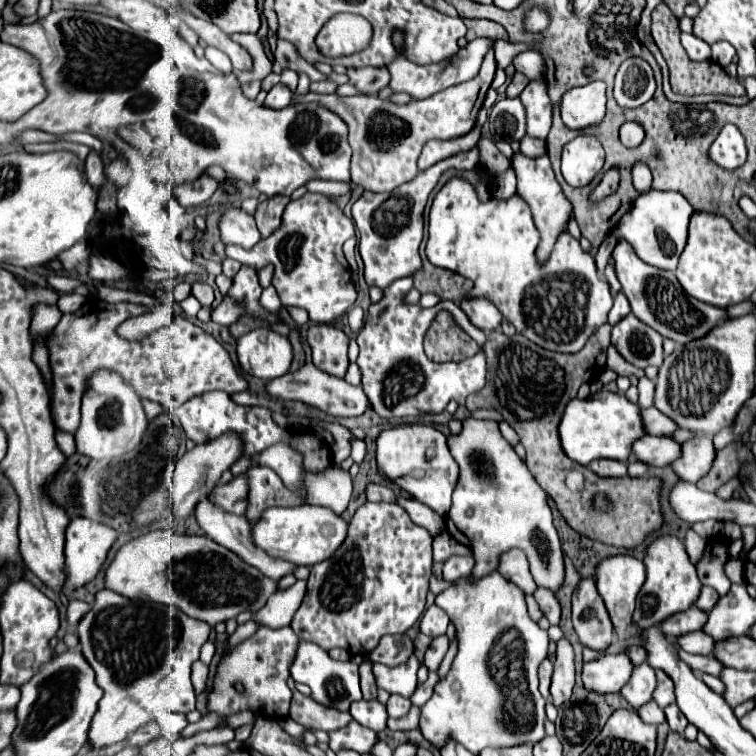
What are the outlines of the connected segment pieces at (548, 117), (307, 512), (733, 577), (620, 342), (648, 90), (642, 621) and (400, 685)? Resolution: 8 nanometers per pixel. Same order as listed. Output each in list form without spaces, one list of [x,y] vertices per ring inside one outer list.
[[[544,79],[530,81],[522,91],[522,105],[528,119],[528,135],[536,139],[546,139],[552,121],[552,103],[548,97],[548,87]]]
[[[270,507],[250,523],[250,537],[254,545],[266,551],[270,557],[312,567],[314,563],[328,559],[336,551],[336,547],[340,547],[342,539],[346,539],[346,527],[348,523],[326,507]]]
[[[730,559],[726,563],[726,575],[732,583],[744,583],[744,579],[742,579],[742,561],[740,559]]]
[[[628,313],[612,327],[612,343],[628,363],[640,369],[662,365],[662,335],[642,323],[634,313]]]
[[[640,57],[626,59],[614,77],[614,99],[624,109],[634,109],[652,99],[656,89],[650,65]]]
[[[662,535],[654,539],[646,549],[644,565],[646,565],[646,583],[642,585],[642,591],[638,593],[636,611],[634,611],[634,621],[642,629],[658,625],[662,619],[678,611],[690,609],[694,599],[698,599],[698,591],[702,589],[702,583],[698,583],[696,567],[688,561],[684,543],[674,535]]]
[[[410,655],[410,659],[398,667],[374,665],[376,683],[380,689],[386,689],[388,693],[398,693],[402,697],[410,697],[416,689],[418,667],[420,667],[420,661],[416,659],[416,655]]]

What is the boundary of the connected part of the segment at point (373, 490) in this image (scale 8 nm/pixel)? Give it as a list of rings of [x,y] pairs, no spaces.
[[[368,483],[366,485],[366,501],[386,501],[386,503],[394,503],[394,489],[386,487],[386,485],[378,485],[378,483]]]

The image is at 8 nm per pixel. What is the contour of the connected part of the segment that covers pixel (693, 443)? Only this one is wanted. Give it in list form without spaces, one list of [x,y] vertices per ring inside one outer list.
[[[692,437],[682,443],[682,453],[670,467],[680,479],[696,483],[702,475],[706,475],[706,471],[710,471],[712,461],[714,461],[712,439]]]

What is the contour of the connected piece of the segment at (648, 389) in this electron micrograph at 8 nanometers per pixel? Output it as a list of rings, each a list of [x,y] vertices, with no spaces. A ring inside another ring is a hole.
[[[642,377],[638,383],[638,405],[642,409],[650,407],[654,399],[654,381],[650,381],[648,377]]]

